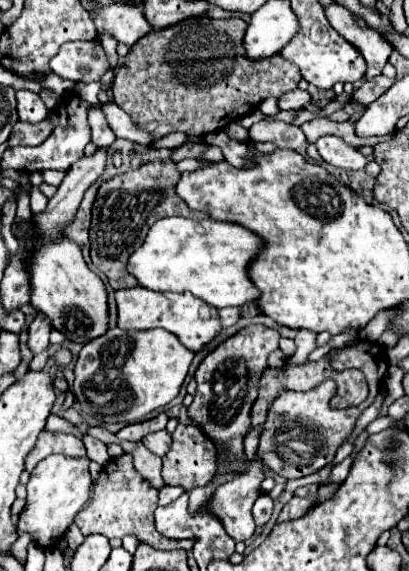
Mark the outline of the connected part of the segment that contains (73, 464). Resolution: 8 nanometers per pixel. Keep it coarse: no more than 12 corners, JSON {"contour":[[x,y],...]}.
{"contour":[[89,457],[33,469],[19,535],[51,549],[91,493]]}

